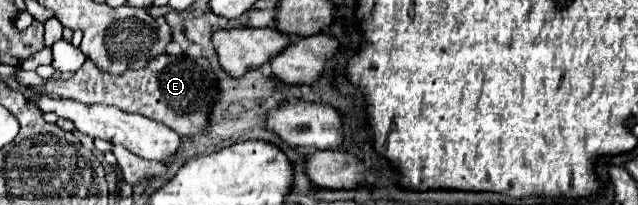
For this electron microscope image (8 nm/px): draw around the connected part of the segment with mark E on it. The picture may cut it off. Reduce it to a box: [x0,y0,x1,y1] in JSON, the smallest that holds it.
[16,54,220,136]

